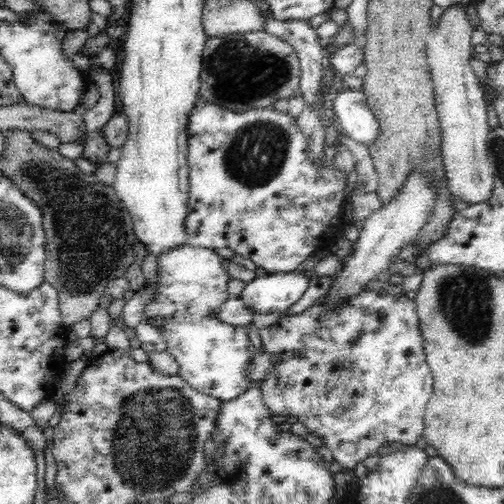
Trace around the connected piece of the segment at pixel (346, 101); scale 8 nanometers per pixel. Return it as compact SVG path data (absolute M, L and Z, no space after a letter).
M343 88L333 101L333 109L344 134L366 146L376 142L380 136L380 125L363 91Z

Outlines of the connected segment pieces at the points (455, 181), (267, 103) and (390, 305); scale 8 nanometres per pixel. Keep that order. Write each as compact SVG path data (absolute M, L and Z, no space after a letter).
M456 2L452 8L445 10L438 19L438 26L433 27L431 36L427 41L427 63L430 68L430 74L433 84L436 85L436 106L439 114L441 132L441 155L445 166L447 187L452 196L462 200L466 206L482 204L488 202L492 197L492 188L494 188L494 173L489 162L489 156L486 146L486 136L489 131L488 111L485 102L483 86L478 80L471 67L470 61L470 37L472 36L472 26L468 21L470 12L459 6Z
M265 30L246 34L212 36L202 56L200 97L234 112L272 107L277 100L289 100L301 92L298 55L288 41Z
M364 290L364 292L356 292L356 296L352 296L340 306L331 306L327 302L328 298L329 296L316 296L316 302L308 310L293 316L283 314L272 327L260 329L263 348L272 355L274 360L272 372L269 372L261 382L261 395L265 406L269 408L274 417L283 419L289 415L296 416L299 423L302 423L310 433L320 438L324 446L328 447L328 450L332 452L333 460L340 465L341 470L348 472L354 470L356 464L364 462L371 454L378 453L378 448L389 446L390 442L400 442L405 446L418 442L424 434L424 410L433 393L433 373L426 361L415 301L410 300L406 294L392 295L387 292L381 296L374 290Z

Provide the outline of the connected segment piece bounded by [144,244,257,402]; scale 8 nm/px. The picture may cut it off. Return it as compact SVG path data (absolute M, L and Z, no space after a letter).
M188 244L168 248L158 260L158 280L154 283L157 292L155 298L145 307L144 322L157 322L156 328L164 337L164 351L180 363L178 375L188 385L192 385L192 388L200 393L228 402L238 398L251 387L247 368L257 351L248 337L246 327L232 327L216 319L216 310L231 296L227 286L230 278L221 260L221 252L209 248L196 248Z

